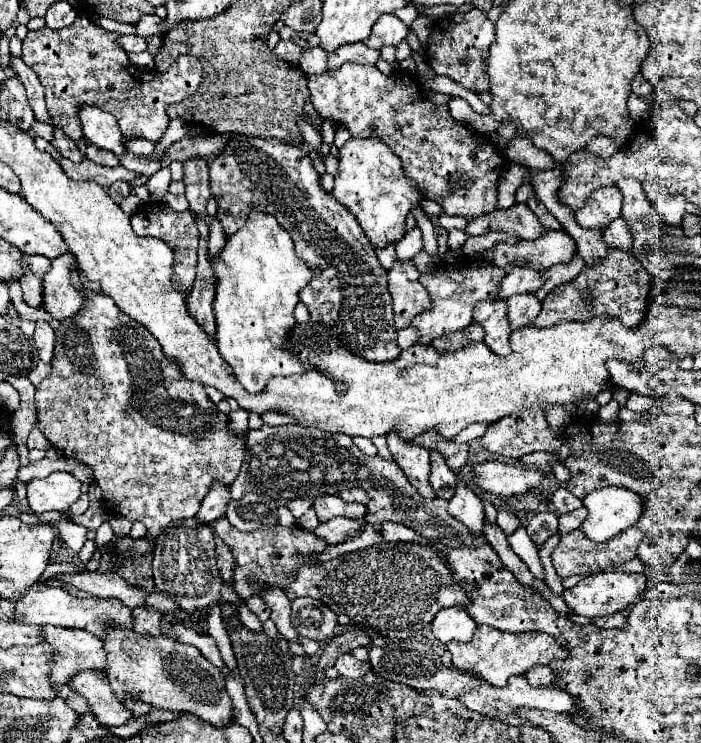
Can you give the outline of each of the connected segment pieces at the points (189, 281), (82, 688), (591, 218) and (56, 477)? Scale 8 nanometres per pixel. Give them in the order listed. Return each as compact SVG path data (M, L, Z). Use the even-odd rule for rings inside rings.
M153 202L153 204L141 206L131 216L131 226L133 226L133 232L139 234L139 236L155 236L155 238L165 240L165 244L169 244L169 248L177 256L177 280L181 280L181 288L191 288L193 286L193 280L195 280L197 244L199 244L199 232L195 228L193 214L189 210L177 212L177 210L169 208L163 202Z
M79 672L69 680L69 686L77 688L81 696L87 698L91 712L97 714L99 724L105 726L123 726L127 720L133 718L133 712L129 712L123 702L119 702L113 696L113 690L109 688L109 680L101 672Z
M617 186L597 188L589 200L575 212L575 220L585 228L607 226L615 218L621 216L621 192Z
M51 472L43 480L31 480L27 484L29 506L39 512L67 512L81 496L81 482L69 472Z

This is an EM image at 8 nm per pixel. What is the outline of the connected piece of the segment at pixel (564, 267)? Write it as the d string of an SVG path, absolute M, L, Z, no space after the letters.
M575 254L575 258L571 260L571 262L567 262L567 264L555 264L553 268L549 268L547 270L547 280L545 280L545 284L535 292L535 296L539 298L539 300L543 300L557 284L563 284L563 280L573 280L575 276L577 276L577 272L581 272L581 268L583 268L583 258L579 256L579 254Z

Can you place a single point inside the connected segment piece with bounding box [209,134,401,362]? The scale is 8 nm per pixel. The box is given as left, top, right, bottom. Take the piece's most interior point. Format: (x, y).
(348, 291)

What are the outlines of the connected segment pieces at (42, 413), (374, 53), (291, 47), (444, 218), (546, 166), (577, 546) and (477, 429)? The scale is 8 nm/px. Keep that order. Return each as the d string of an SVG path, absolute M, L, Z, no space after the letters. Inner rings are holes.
M77 270L73 272L73 284L77 286L77 290L85 292L89 296L89 304L85 308L85 312L79 312L77 316L71 316L69 320L63 320L59 330L55 330L57 336L57 344L55 344L55 356L53 356L53 370L51 374L39 384L37 394L35 394L35 406L39 412L39 430L45 434L45 438L63 452L63 456L67 458L75 458L83 464L87 464L89 468L93 468L95 472L95 482L99 484L101 492L103 492L103 500L107 502L107 506L115 512L119 512L121 516L125 516L127 520L139 520L145 524L147 534L151 538L157 538L163 528L173 522L173 520L183 520L183 518L193 518L199 510L199 504L203 502L203 498L209 494L213 484L233 484L233 480L237 478L237 472L241 470L243 458L245 458L245 434L241 436L233 436L229 432L229 418L223 412L217 412L217 406L211 402L211 398L207 396L205 388L201 384L193 384L187 382L179 372L177 366L173 364L173 360L169 360L167 356L163 356L161 346L157 344L157 340L153 340L153 336L147 332L147 328L143 328L141 324L137 324L135 320L131 320L129 316L125 316L125 312L121 312L113 300L109 300L109 296L105 294L97 294L97 292L89 292L81 286L79 282L79 274Z
M355 42L355 44L339 46L335 52L331 52L329 54L329 68L337 70L345 62L357 62L357 64L371 64L371 66L375 66L379 58L381 58L379 50L371 50L371 48L365 48L363 42Z
M279 42L277 46L275 46L275 56L279 58L279 60L285 60L285 62L293 62L293 64L297 64L299 62L299 58L301 58L301 54L305 52L301 46L297 46L297 44L293 44L293 42Z
M441 214L441 216L437 216L437 220L439 220L439 226L441 228L445 228L445 230L451 230L451 228L465 228L465 224L467 224L467 220L461 220L461 218L451 218L451 216L447 216L447 214Z
M515 138L513 142L509 142L507 144L507 158L511 162L521 164L521 166L539 168L539 170L551 170L557 166L555 160L551 158L551 154L535 148L529 138Z
M627 528L625 532L621 532L619 536L607 540L607 542L601 542L601 544L595 544L593 540L589 540L583 530L573 530L569 532L567 536L561 536L561 542L559 546L553 550L551 554L551 560L553 560L553 568L555 572L565 578L565 576L573 576L573 574L593 574L593 572L601 572L601 570L607 570L609 566L615 566L615 564L623 564L631 558L635 558L635 552L637 552L637 546L643 538L643 532L635 530L633 528Z
M490 423L471 424L457 434L452 440L457 440L457 442L471 442L471 440L481 438L491 425Z

